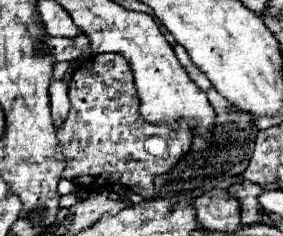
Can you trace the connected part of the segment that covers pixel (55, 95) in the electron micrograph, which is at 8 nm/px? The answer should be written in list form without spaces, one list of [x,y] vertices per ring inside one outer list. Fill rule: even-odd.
[[[66,79],[52,81],[52,85],[50,85],[50,105],[52,105],[52,119],[54,119],[56,127],[60,127],[60,123],[66,119],[68,111],[72,109],[70,99],[68,99]]]

